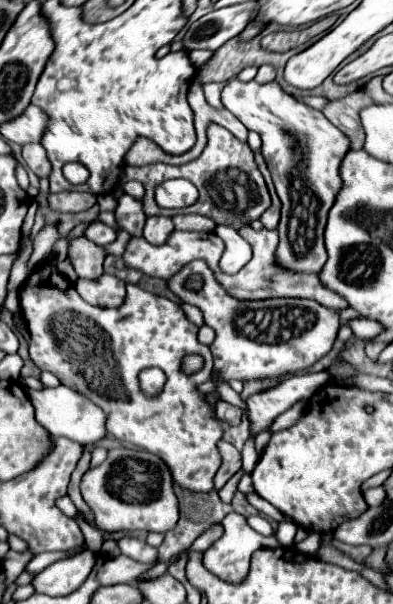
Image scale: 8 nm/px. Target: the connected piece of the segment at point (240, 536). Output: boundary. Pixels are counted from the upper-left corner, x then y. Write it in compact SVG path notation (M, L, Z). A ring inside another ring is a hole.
M232 512L230 516L226 516L226 520L222 520L224 526L224 534L202 552L202 564L206 570L210 570L212 574L216 574L218 578L226 580L226 582L238 582L246 578L246 572L250 568L250 556L252 552L260 550L260 548L278 548L280 542L276 540L276 536L262 536L258 532L254 532L246 522L244 516Z

